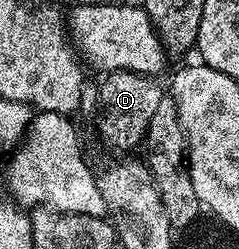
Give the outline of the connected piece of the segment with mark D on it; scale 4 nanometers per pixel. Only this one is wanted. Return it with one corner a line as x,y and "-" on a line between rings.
118,69
107,74
102,80
102,85
99,84
98,87
99,108
96,115
101,139
108,146
118,149
132,149
136,146
139,148
146,138
149,123
164,95
163,86
161,89
157,80
129,69

